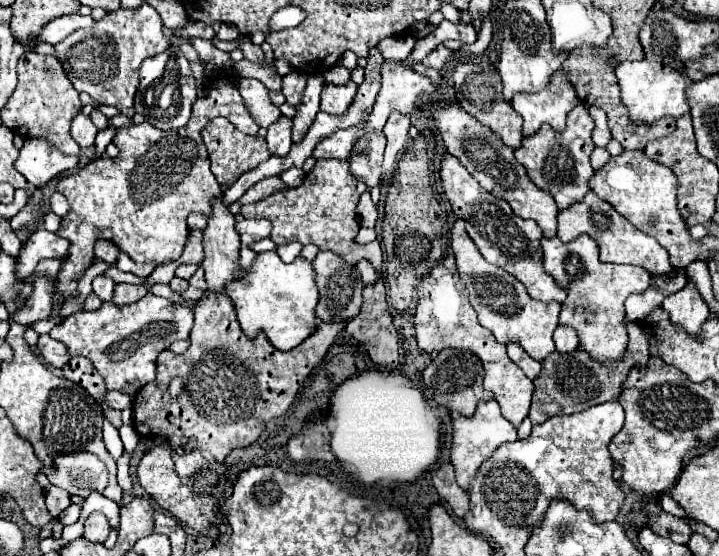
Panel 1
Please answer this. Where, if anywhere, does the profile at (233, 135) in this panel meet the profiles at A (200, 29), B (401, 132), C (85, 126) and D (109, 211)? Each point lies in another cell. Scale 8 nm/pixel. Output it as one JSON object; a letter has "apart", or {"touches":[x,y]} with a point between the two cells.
{"A":"apart","B":"apart","C":"apart","D":{"touches":[206,147]}}

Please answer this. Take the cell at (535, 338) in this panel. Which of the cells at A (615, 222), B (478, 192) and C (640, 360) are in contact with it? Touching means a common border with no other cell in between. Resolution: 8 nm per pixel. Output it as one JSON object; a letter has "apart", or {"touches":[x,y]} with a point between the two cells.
{"A":"apart","B":{"touches":[502,267]},"C":{"touches":[548,355]}}

